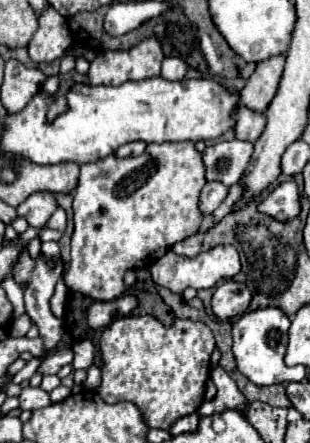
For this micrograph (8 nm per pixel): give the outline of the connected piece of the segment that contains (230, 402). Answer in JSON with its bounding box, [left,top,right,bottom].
[198,364,246,416]

